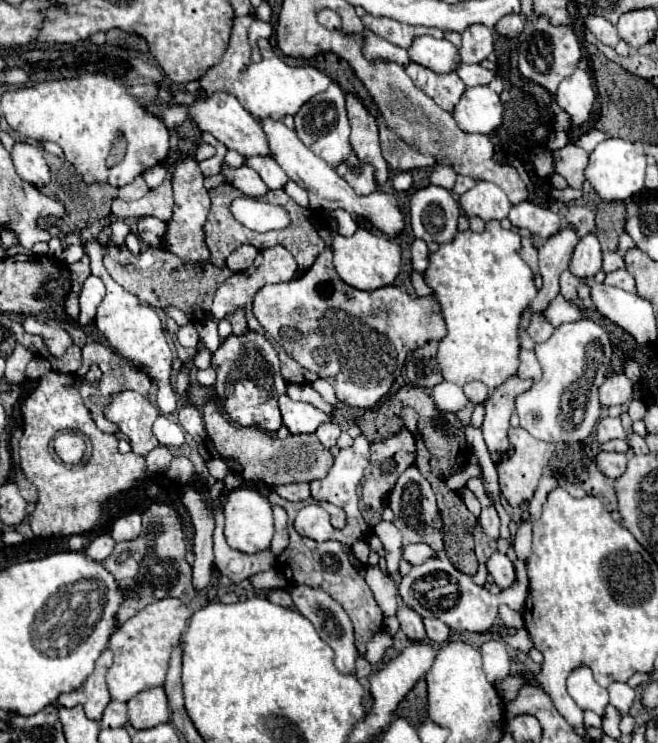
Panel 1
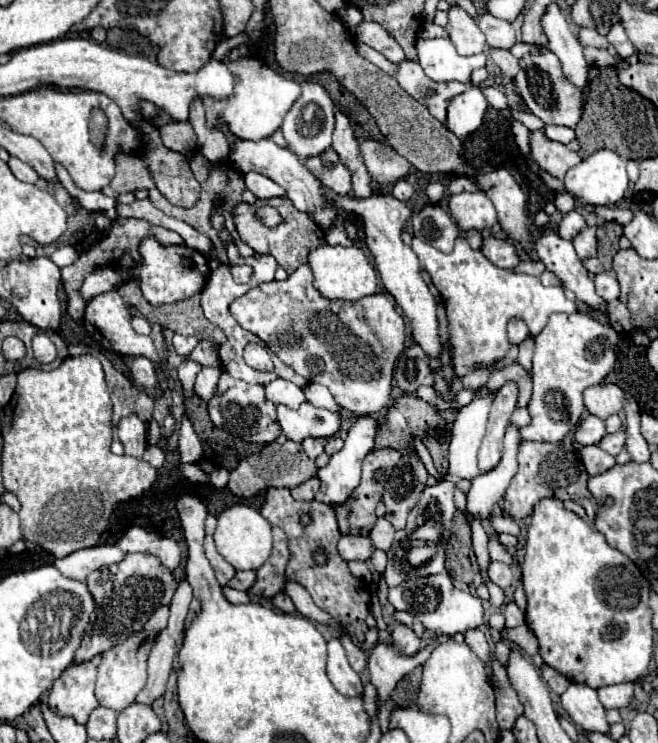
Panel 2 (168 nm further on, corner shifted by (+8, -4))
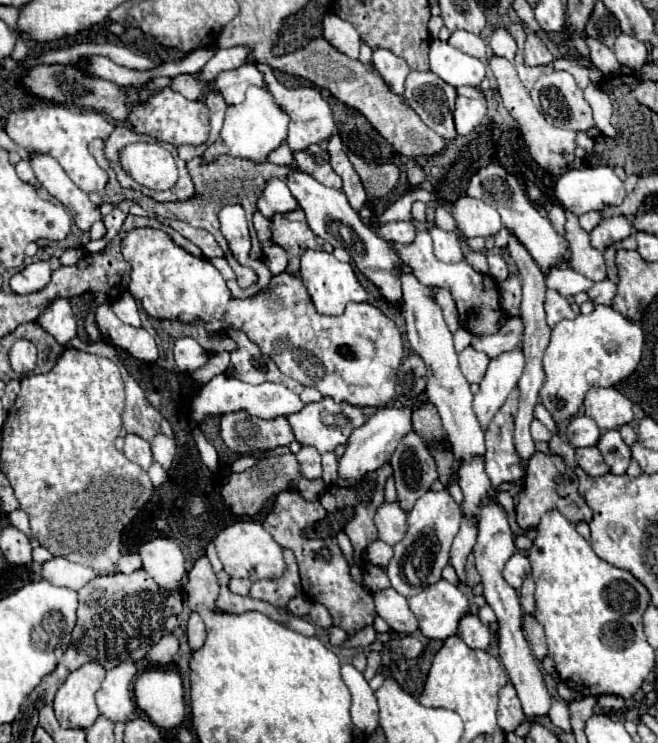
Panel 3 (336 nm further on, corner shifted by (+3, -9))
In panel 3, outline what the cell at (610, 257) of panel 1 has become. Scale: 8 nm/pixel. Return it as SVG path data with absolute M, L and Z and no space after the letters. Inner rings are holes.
M567 212L567 224L565 224L565 238L569 242L571 248L571 268L583 276L587 276L593 282L605 280L605 260L603 260L603 252L595 250L591 246L589 240L589 232L585 232L579 222L577 216Z

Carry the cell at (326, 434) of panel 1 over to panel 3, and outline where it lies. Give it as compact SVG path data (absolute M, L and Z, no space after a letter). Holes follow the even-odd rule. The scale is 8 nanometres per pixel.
M303 446L297 454L301 476L307 480L321 478L321 454L313 446Z

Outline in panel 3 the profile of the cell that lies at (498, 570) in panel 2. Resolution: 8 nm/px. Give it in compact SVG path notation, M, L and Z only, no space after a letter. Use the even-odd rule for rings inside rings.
M515 552L509 562L505 564L505 570L503 570L503 576L507 580L509 586L513 586L515 590L521 590L521 584L523 584L523 578L531 572L531 566L529 566L529 560L525 554L521 552Z

